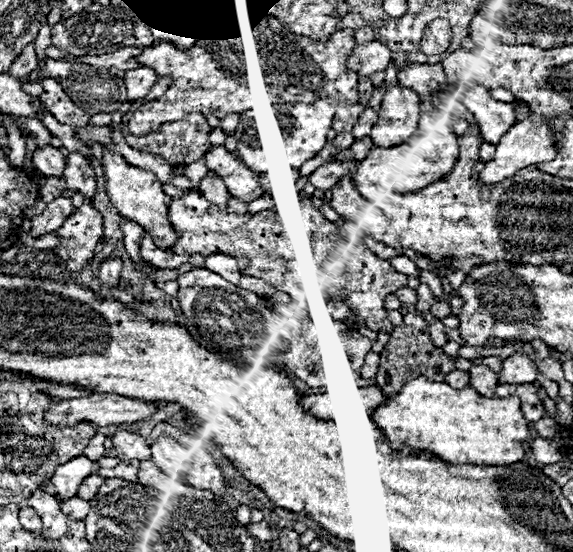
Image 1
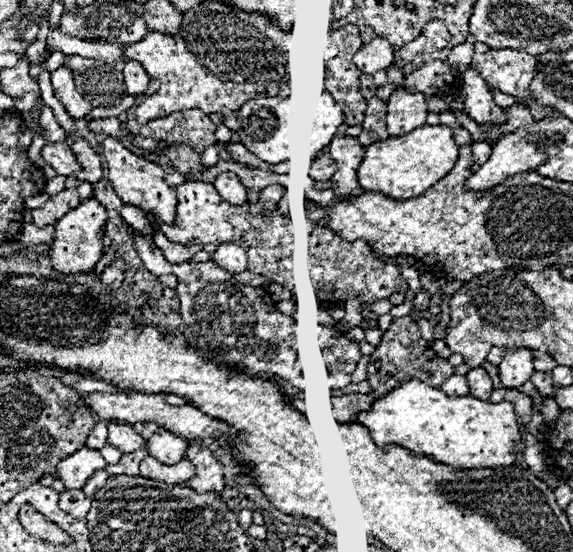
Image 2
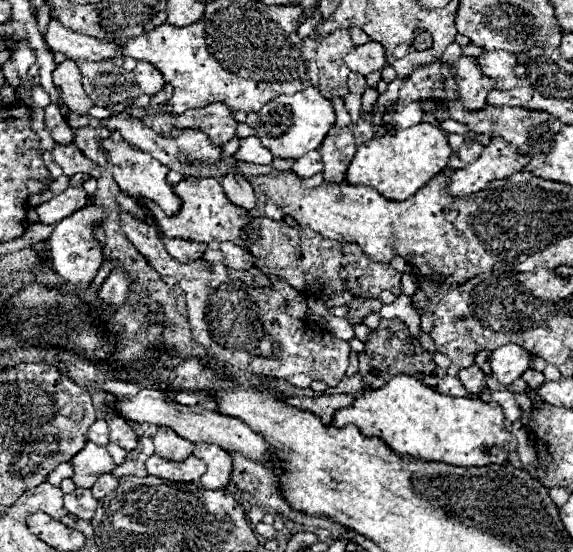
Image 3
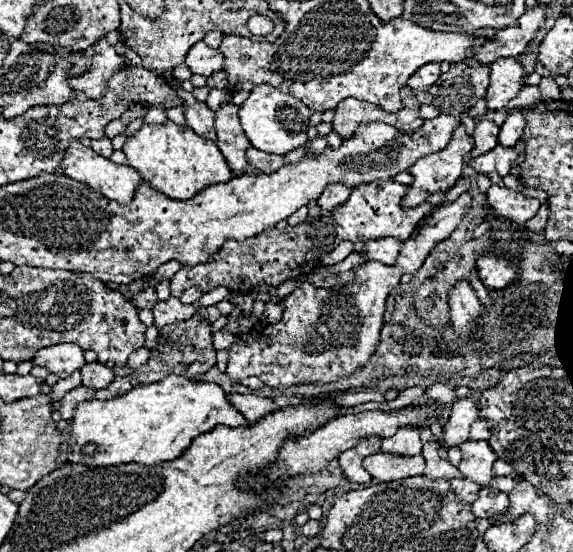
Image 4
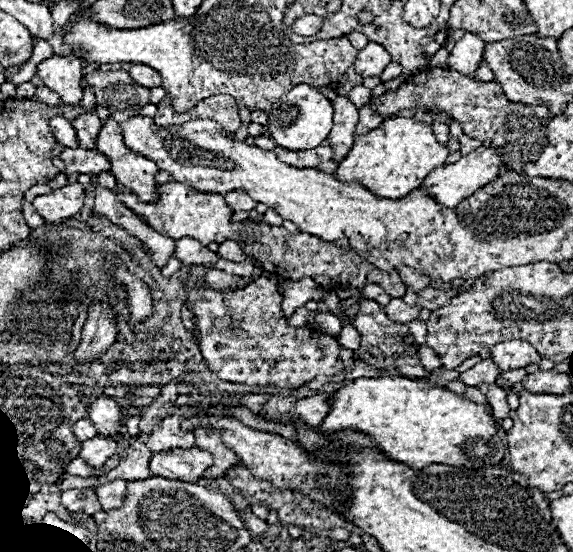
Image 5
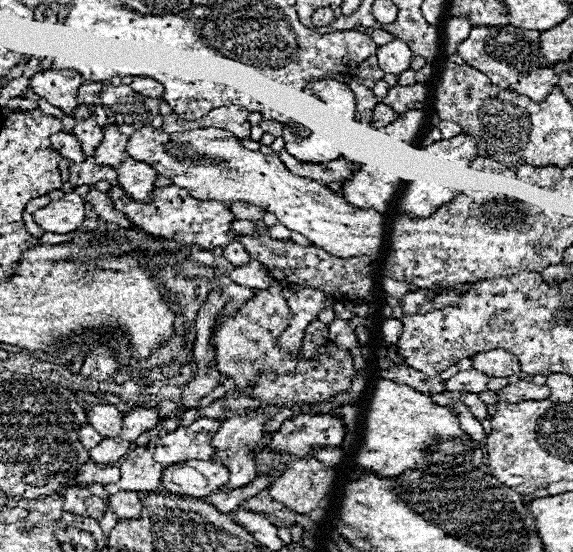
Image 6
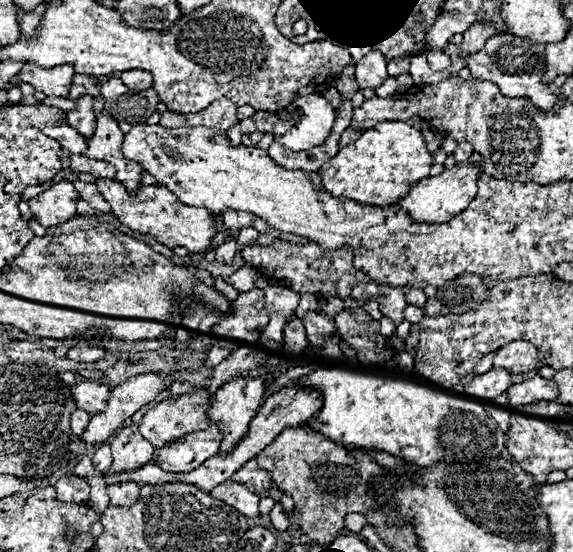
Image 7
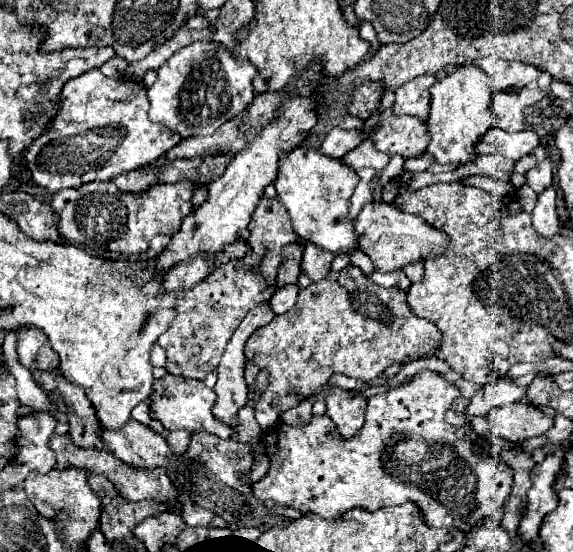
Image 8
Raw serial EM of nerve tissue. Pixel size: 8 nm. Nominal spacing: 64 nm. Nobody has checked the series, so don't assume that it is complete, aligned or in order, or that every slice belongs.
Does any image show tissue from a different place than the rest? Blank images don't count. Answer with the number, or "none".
8

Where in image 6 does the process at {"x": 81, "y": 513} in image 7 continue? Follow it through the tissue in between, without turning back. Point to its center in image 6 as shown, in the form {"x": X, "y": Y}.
{"x": 30, "y": 545}

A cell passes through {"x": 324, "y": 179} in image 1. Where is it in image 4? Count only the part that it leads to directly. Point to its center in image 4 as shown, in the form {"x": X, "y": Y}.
{"x": 265, "y": 163}

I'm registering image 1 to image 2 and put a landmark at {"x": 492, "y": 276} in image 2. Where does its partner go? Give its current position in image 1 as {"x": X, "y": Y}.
{"x": 494, "y": 271}

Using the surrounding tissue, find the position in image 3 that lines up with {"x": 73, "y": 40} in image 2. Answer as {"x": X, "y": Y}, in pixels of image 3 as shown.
{"x": 77, "y": 40}

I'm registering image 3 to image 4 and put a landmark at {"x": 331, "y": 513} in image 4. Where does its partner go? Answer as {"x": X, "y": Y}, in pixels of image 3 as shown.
{"x": 241, "y": 513}

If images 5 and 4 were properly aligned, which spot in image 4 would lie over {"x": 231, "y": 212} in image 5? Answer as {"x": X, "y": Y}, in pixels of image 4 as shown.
{"x": 341, "y": 212}

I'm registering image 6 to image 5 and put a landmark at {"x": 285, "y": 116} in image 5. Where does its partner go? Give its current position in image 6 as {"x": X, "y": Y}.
{"x": 296, "y": 131}

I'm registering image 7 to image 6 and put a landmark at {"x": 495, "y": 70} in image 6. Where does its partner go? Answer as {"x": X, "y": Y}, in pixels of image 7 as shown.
{"x": 509, "y": 85}

